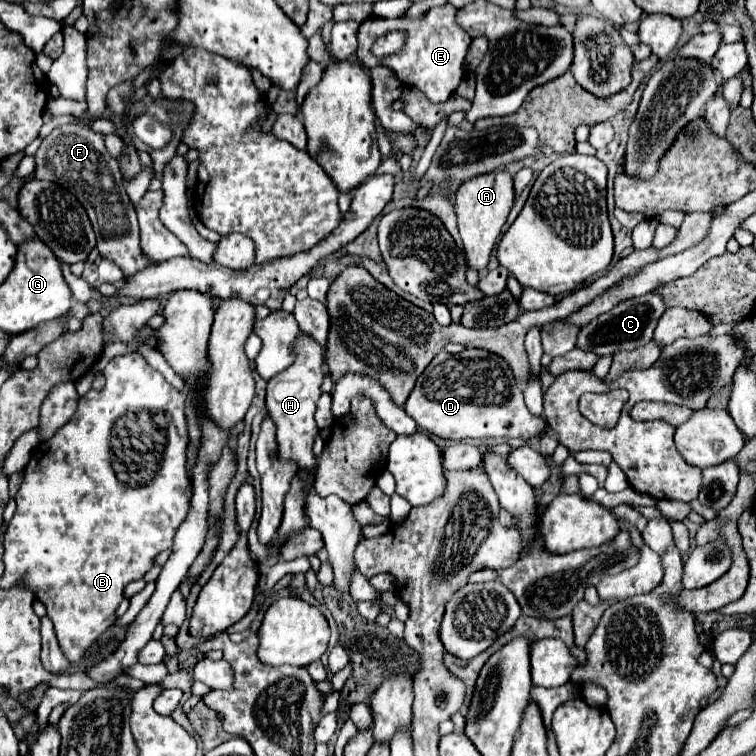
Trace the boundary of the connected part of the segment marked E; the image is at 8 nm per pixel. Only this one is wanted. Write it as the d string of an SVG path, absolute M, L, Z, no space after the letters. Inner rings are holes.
M444 5L444 7L434 7L428 9L424 15L408 19L408 17L398 17L398 19L382 19L382 17L368 17L360 23L358 29L358 51L356 57L364 61L368 67L388 67L396 73L396 77L402 83L410 83L412 87L420 89L432 103L444 103L460 85L464 79L464 59L468 53L468 47L472 43L472 37L456 23L456 13L458 9L454 5ZM394 29L404 29L408 31L408 41L406 47L386 59L378 59L370 53L372 43L376 37L384 35L386 31Z

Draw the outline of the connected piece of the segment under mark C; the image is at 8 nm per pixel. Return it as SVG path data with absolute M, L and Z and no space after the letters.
M650 291L642 297L632 297L632 299L626 299L624 303L618 303L612 311L596 317L588 327L584 327L580 333L578 333L578 341L576 341L576 347L582 349L582 351L592 351L594 355L608 355L608 353L616 353L616 351L630 351L630 349L636 349L636 347L642 347L648 343L648 339L652 339L652 333L656 329L656 323L658 319L662 317L662 313L666 311L668 307L664 305L664 299L660 293L656 291Z

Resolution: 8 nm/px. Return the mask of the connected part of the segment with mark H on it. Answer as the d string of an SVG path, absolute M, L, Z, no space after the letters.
M298 333L294 341L294 363L286 367L282 373L274 375L268 381L266 389L266 411L268 417L276 425L276 439L282 459L294 459L300 469L314 467L312 445L318 435L318 425L314 421L316 403L322 395L322 381L324 381L324 349L318 341L306 333Z

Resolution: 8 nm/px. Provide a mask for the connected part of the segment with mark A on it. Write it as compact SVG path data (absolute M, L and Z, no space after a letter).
M492 171L484 175L470 177L456 191L456 217L460 237L464 241L464 253L468 259L468 267L476 271L484 271L492 253L492 247L498 241L502 225L514 205L514 181L508 171Z

